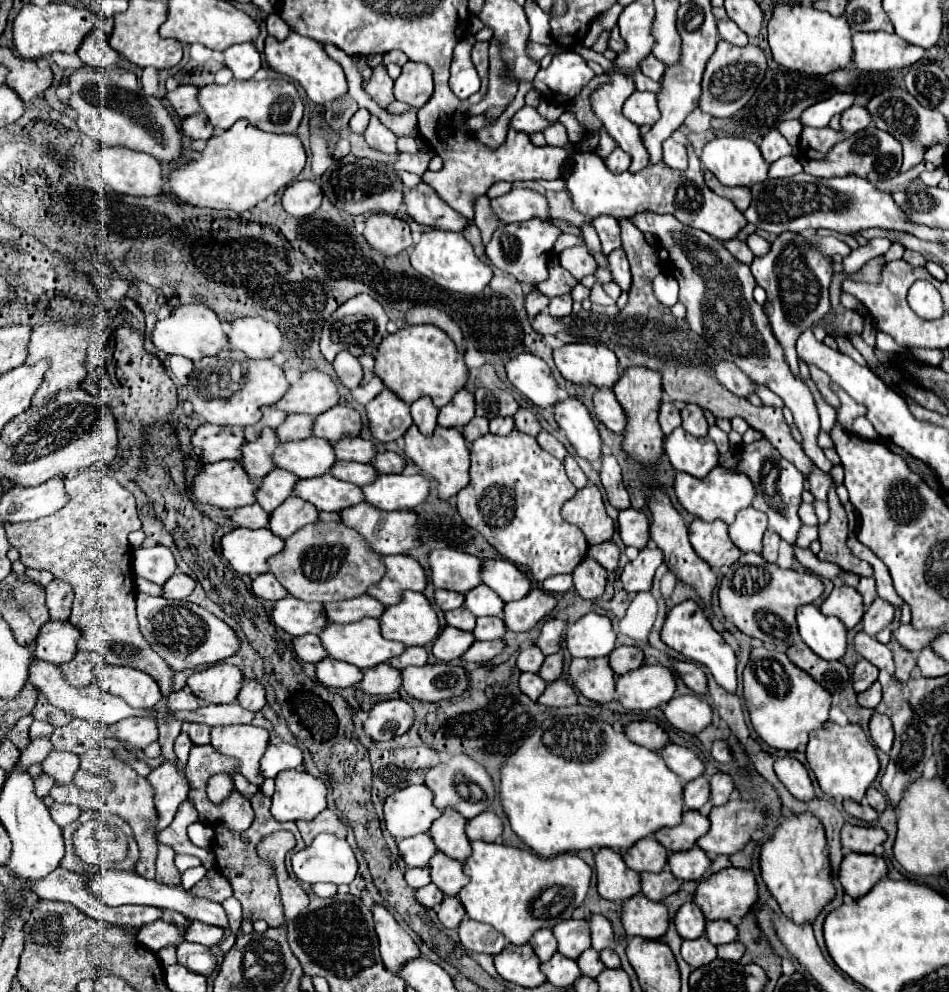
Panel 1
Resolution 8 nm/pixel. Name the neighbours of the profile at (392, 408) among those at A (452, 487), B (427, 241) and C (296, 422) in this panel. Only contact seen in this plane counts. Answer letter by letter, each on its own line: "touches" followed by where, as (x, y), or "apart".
A: touches (406, 431)
B: apart
C: apart

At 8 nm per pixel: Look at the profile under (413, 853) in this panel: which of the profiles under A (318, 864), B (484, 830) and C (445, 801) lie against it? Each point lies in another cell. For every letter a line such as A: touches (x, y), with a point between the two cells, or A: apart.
A: apart
B: apart
C: apart

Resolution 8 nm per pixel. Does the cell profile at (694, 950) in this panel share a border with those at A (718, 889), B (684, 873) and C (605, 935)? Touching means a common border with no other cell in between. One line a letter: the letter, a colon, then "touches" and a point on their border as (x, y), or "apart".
A: apart
B: apart
C: apart

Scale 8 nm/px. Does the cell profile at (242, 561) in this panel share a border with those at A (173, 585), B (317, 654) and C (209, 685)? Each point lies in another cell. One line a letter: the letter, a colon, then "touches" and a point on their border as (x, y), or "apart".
A: apart
B: apart
C: apart

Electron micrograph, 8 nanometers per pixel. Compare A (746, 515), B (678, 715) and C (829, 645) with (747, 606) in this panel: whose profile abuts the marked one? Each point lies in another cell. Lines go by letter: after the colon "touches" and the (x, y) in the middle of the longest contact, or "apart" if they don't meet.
A: touches (751, 551)
B: apart
C: touches (796, 619)

